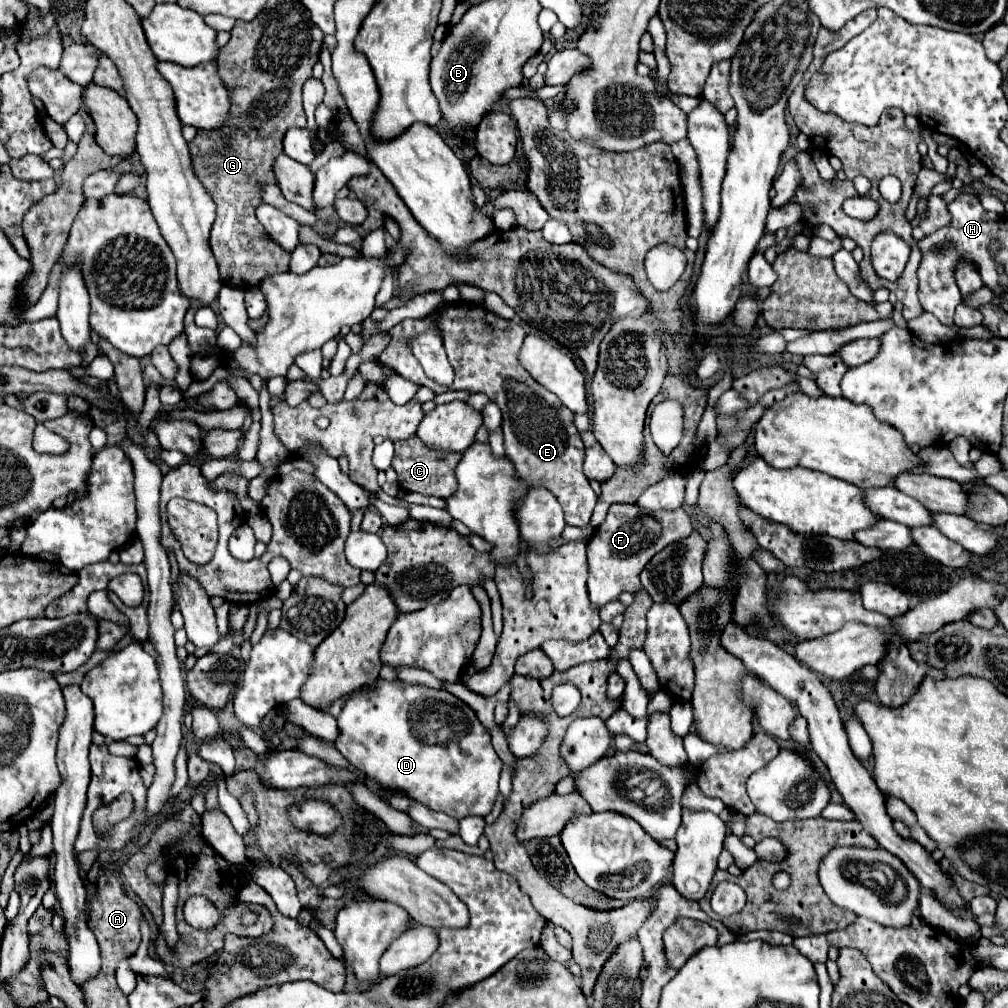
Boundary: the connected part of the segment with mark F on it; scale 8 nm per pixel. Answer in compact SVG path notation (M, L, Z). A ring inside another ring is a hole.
M612 504L606 520L596 528L588 542L588 592L594 606L616 600L620 592L640 590L640 572L652 560L654 554L666 546L690 536L692 524L688 514L678 508L674 512L648 512L636 508L636 504Z

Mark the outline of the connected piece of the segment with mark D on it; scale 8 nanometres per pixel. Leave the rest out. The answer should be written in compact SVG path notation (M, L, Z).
M378 678L376 690L356 692L354 696L350 696L338 716L338 728L338 752L352 766L374 778L380 786L388 790L402 790L426 808L444 812L456 820L462 820L466 816L490 814L498 796L502 760L494 752L490 734L480 724L480 720L476 720L472 708L468 708L468 704L464 704L450 692Z

